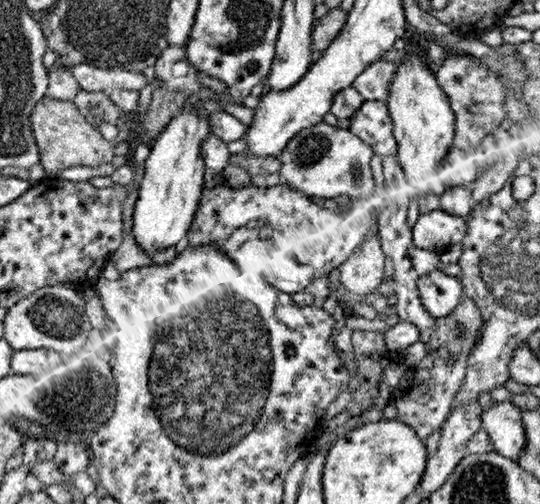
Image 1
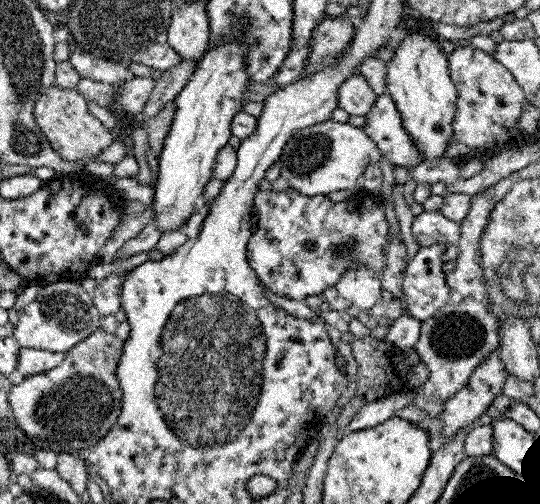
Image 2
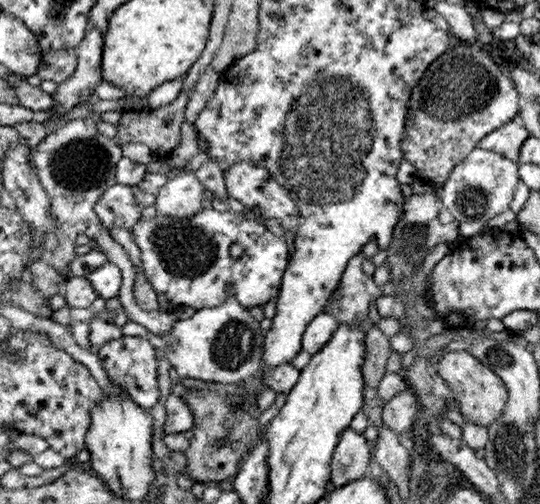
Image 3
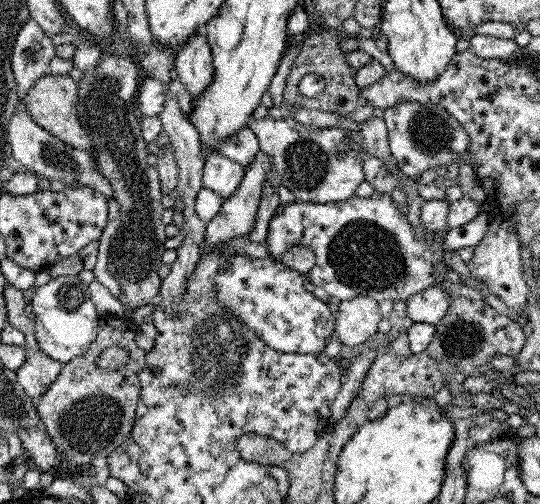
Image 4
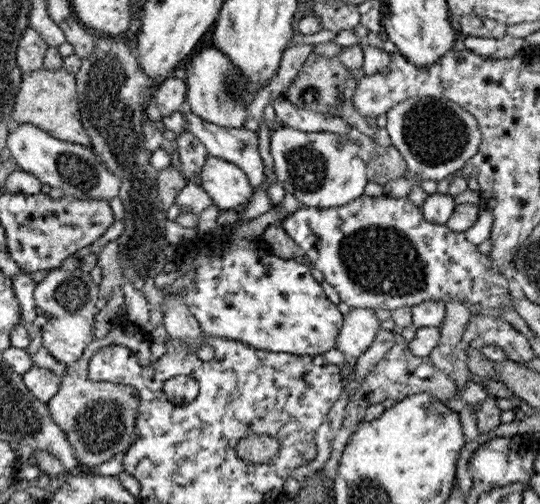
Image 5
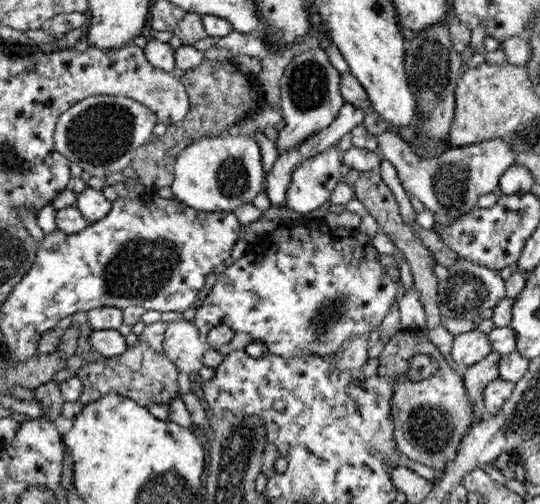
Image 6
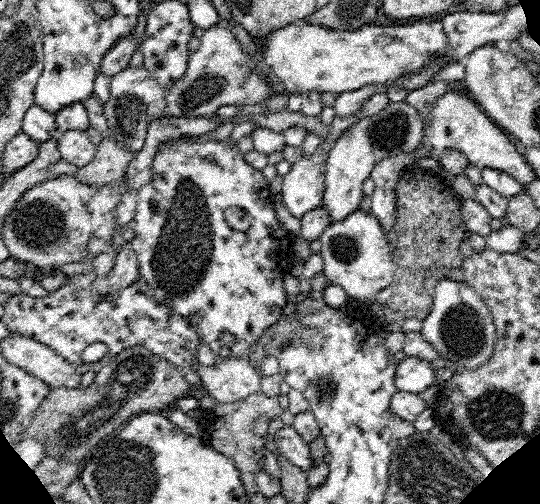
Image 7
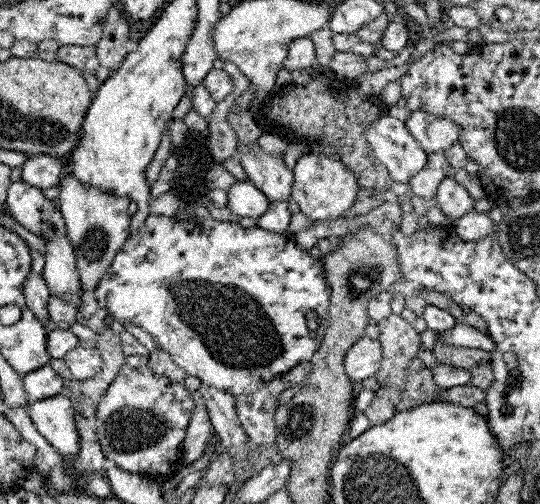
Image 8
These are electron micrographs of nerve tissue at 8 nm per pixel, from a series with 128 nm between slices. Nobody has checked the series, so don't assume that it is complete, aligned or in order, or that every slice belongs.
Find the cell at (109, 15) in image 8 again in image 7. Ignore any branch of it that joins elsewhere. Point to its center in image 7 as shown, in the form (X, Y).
(351, 9)

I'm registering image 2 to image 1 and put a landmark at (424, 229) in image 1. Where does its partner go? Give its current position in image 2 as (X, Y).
(418, 232)

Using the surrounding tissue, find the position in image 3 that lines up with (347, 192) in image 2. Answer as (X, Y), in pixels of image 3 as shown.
(193, 311)

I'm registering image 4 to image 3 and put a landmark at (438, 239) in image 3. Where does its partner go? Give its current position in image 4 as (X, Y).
(102, 266)

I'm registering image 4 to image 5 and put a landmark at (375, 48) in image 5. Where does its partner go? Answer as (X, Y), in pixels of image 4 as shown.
(375, 48)

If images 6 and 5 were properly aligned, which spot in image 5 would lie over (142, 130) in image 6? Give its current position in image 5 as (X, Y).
(397, 130)

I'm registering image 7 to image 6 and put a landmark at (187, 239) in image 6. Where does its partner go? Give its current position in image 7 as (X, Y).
(326, 313)

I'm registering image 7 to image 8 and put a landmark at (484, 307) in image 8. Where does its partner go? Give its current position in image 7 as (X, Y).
(342, 461)

